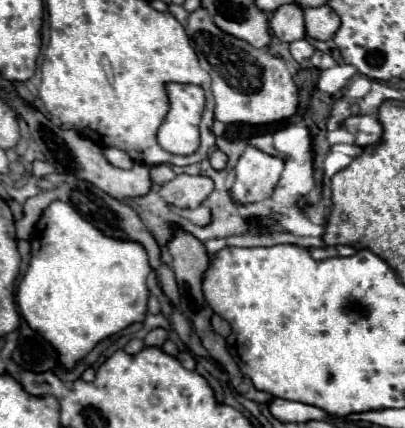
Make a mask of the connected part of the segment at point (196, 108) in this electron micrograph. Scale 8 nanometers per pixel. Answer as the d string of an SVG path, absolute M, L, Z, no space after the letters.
M170 82L164 86L168 94L168 112L158 128L156 140L162 149L178 155L198 150L198 124L204 110L204 92L200 86Z

